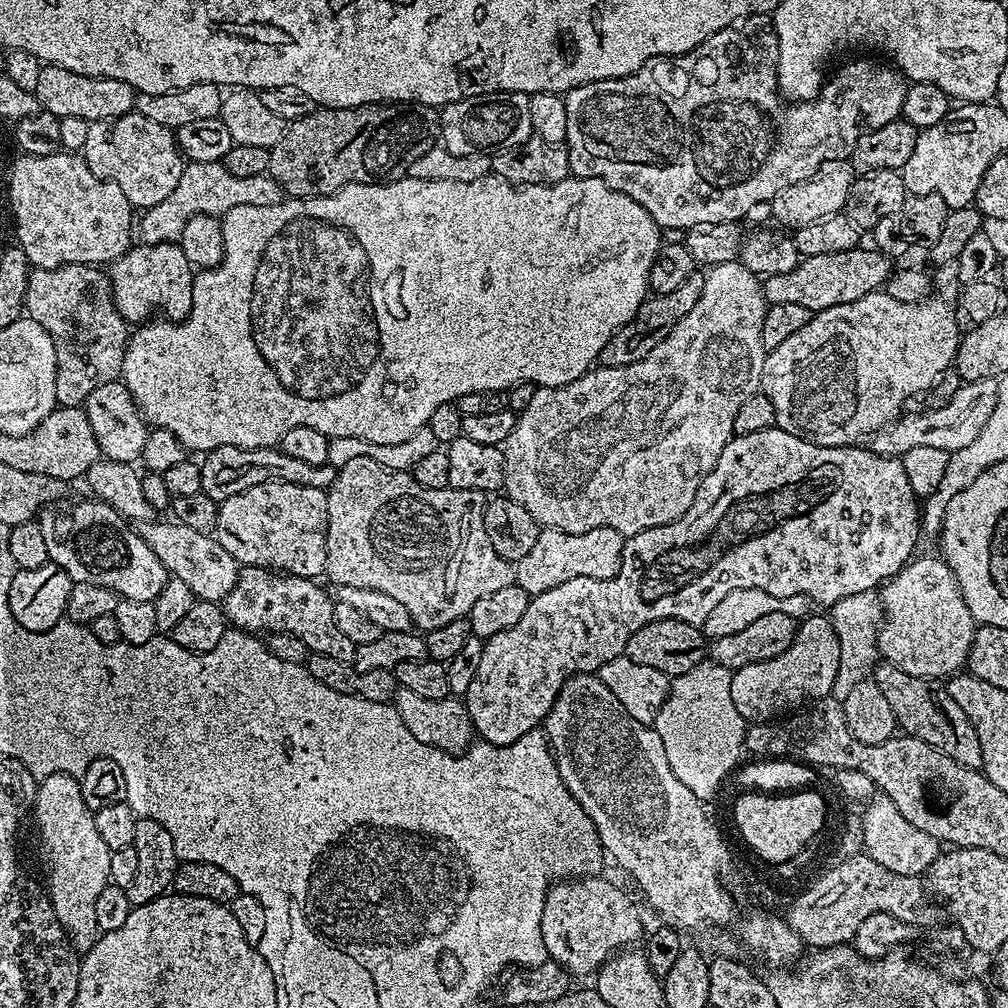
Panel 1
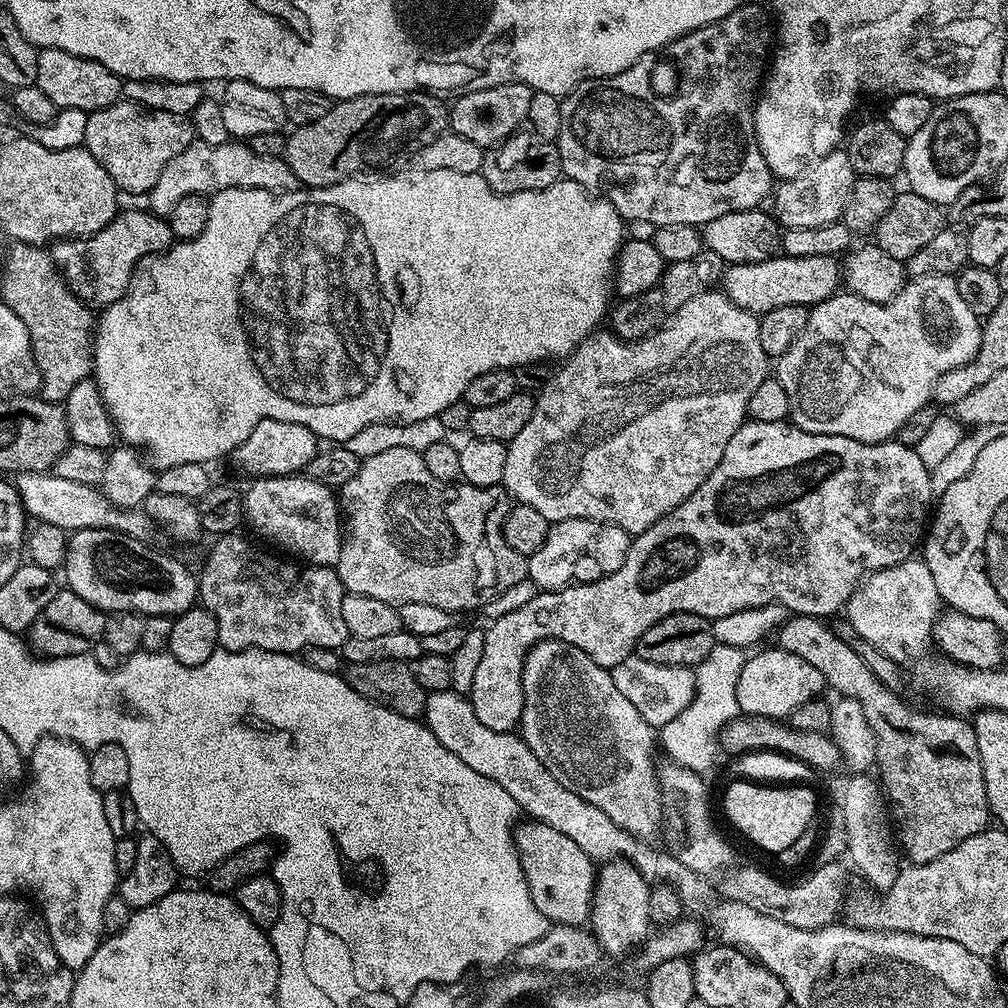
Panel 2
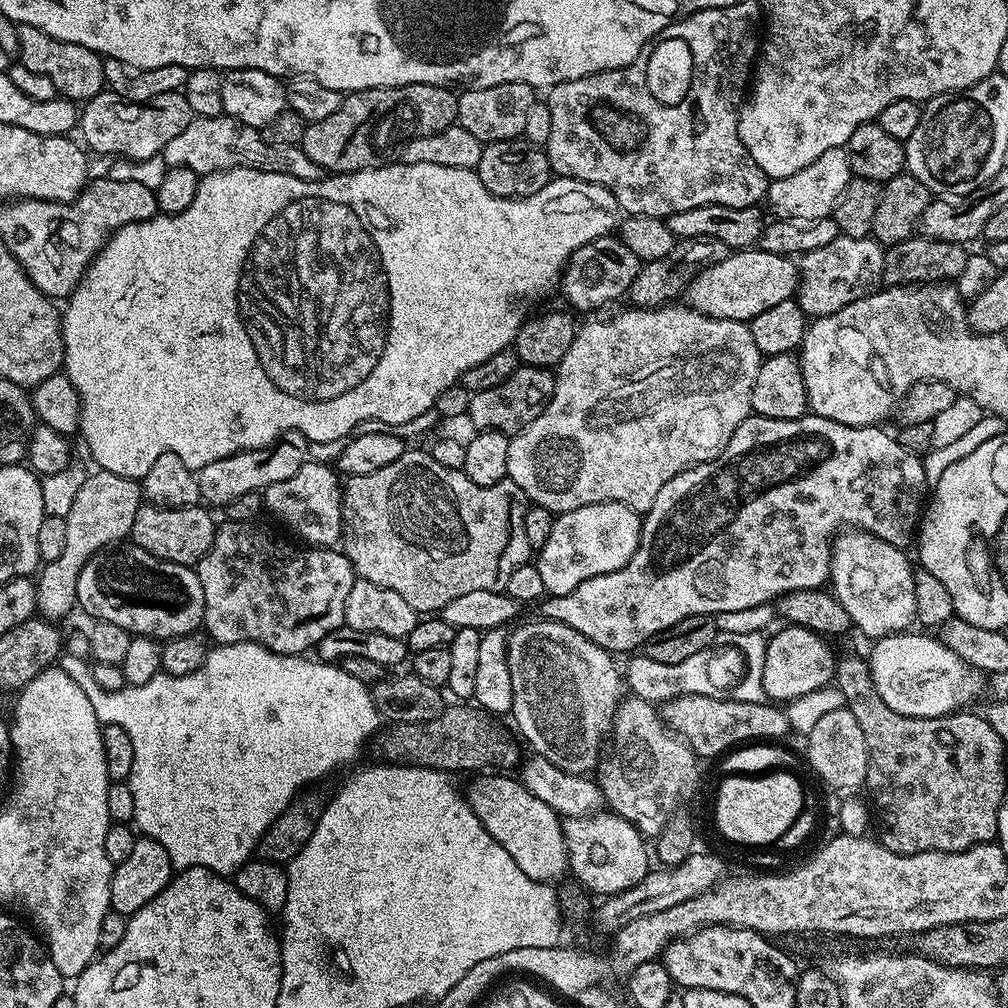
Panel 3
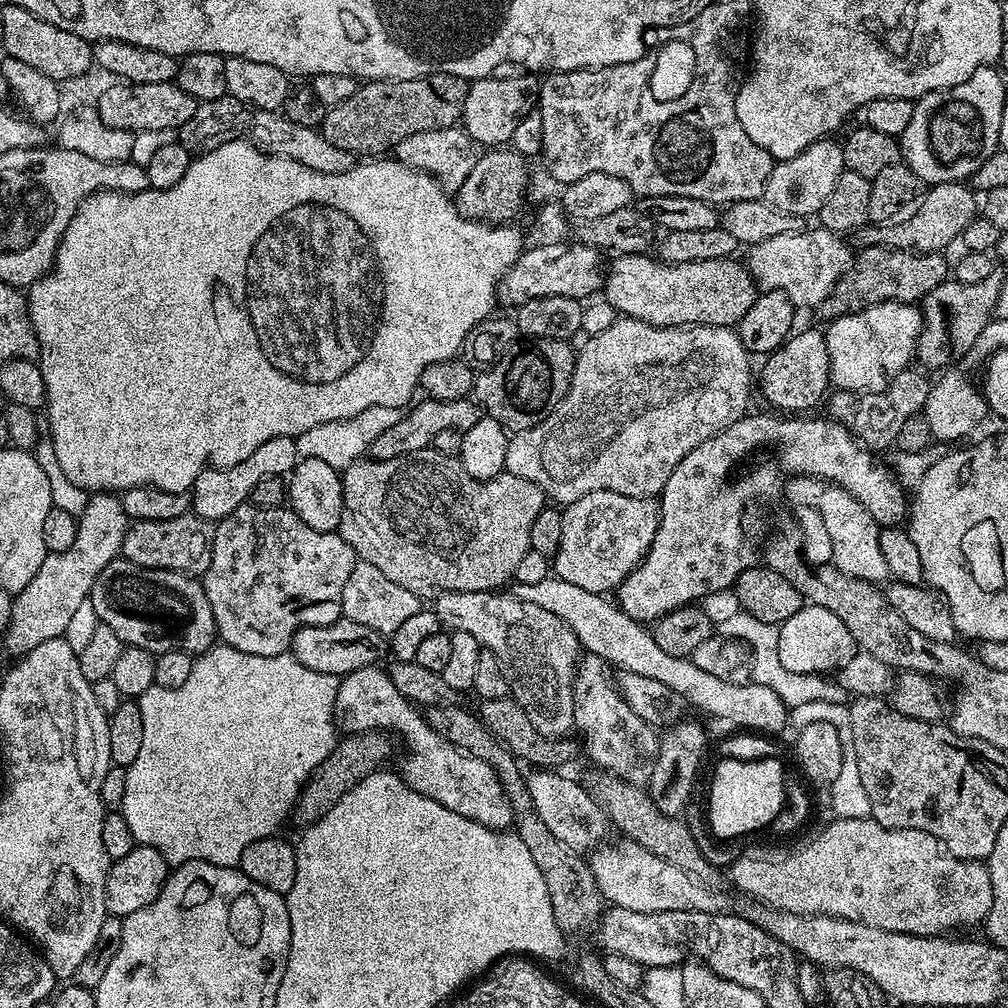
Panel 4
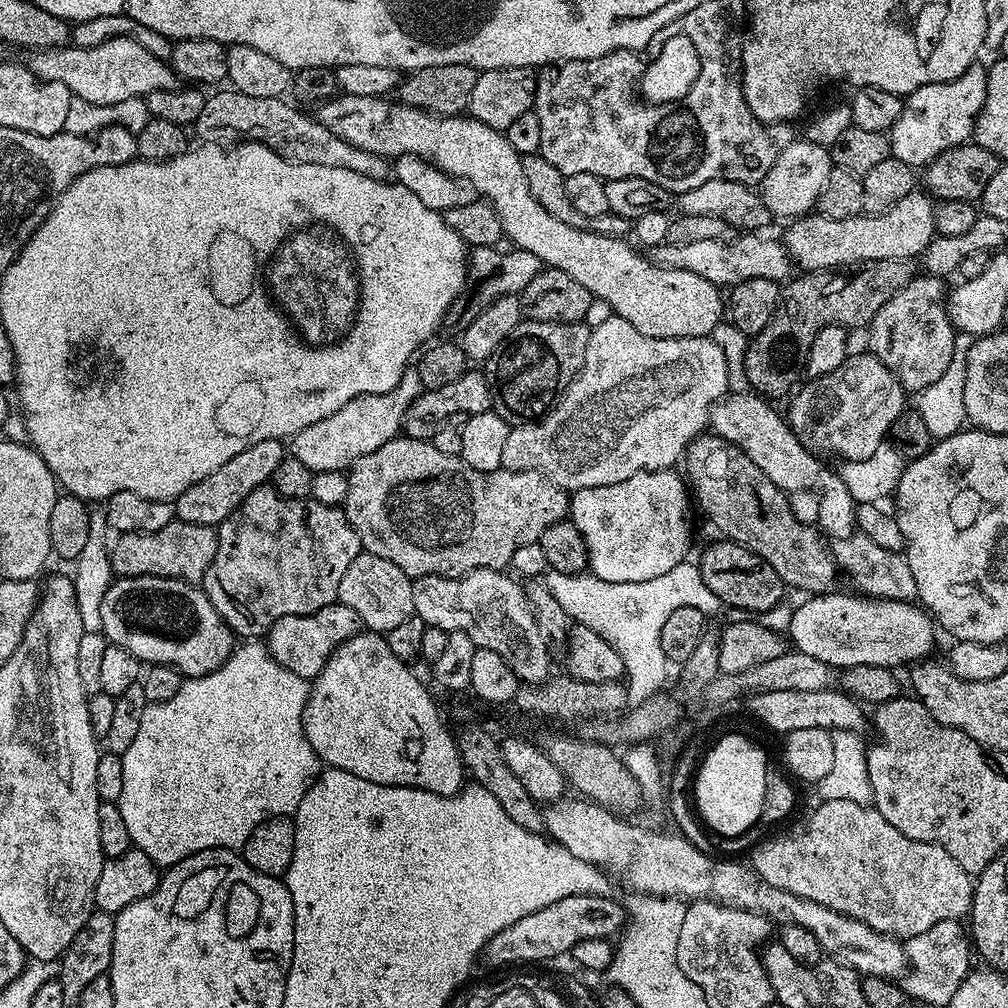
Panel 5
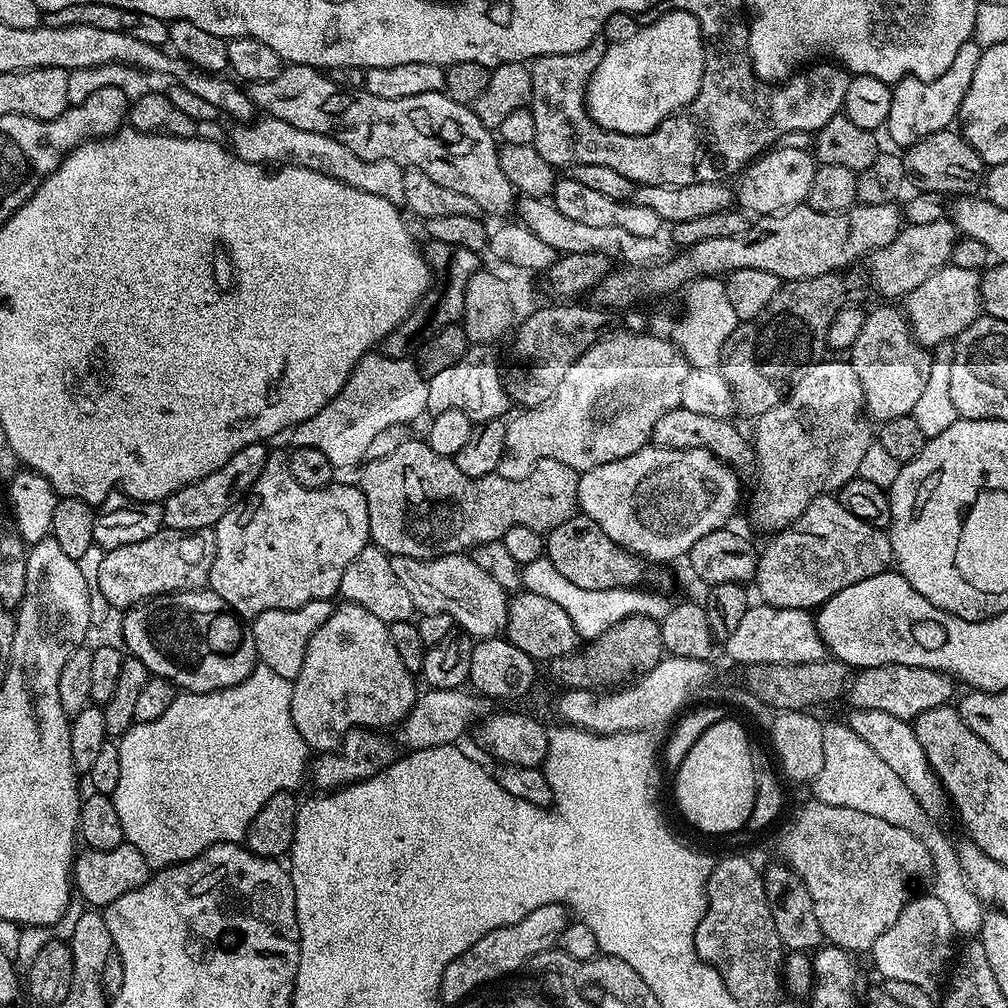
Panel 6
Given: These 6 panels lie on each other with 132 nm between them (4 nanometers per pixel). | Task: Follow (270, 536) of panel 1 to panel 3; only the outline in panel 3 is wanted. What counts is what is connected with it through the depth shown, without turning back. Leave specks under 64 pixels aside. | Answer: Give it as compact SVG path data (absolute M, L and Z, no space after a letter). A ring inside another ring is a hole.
M327 463L304 464L298 474L286 478L286 482L274 482L274 486L262 492L263 507L267 511L269 508L294 535L301 536L304 539L301 541L308 546L332 546L341 539L341 503L341 477Z

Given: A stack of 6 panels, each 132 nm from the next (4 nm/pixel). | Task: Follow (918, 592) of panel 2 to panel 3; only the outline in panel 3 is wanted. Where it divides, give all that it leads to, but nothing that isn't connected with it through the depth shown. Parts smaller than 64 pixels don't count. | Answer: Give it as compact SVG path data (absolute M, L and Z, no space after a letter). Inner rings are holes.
M844 530L833 539L830 591L842 606L846 606L855 631L879 638L913 627L916 620L914 564L908 561L908 554L905 549L890 546L890 542L869 532Z

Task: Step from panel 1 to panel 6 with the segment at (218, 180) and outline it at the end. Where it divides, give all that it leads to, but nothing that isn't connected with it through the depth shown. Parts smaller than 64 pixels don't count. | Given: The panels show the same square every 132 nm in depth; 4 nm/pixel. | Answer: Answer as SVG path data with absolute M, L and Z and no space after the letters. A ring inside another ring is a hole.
M261 115L259 118L237 123L233 128L236 129L232 132L231 151L248 164L314 170L346 186L366 190L366 194L378 194L378 198L386 198L397 206L404 203L402 178L405 168L398 162L358 158L358 154L354 154L350 146L342 146L342 142L338 142L333 136L298 130L298 126L290 126L290 122L282 122L273 116Z

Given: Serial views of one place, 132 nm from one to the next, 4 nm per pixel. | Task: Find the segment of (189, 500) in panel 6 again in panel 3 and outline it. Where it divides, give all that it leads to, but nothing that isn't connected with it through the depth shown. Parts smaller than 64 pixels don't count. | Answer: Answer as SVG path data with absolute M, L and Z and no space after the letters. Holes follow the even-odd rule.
M287 432L261 448L236 452L226 458L218 458L218 462L210 462L210 466L202 466L196 472L200 499L205 505L220 504L226 506L234 502L234 498L242 498L242 494L260 492L274 486L274 482L286 482L302 465L309 463L308 439L300 432Z

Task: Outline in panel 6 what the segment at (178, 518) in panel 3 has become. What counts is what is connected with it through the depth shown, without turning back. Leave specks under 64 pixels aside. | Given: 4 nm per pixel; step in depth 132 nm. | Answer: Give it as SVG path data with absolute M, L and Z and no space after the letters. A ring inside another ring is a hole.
M161 528L158 534L142 542L130 542L130 546L118 546L105 552L98 571L98 589L112 610L127 610L151 600L153 596L164 596L168 592L194 592L203 589L210 578L216 553L216 533L211 528L199 528L193 532Z

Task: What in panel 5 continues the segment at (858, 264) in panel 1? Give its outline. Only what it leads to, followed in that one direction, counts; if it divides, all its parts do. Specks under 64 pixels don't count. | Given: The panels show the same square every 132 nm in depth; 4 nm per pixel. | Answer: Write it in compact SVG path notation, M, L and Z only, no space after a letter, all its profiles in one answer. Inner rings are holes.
M337 94L324 101L315 109L314 119L326 130L338 134L346 142L362 150L370 150L385 158L397 156L420 156L437 164L446 174L456 176L459 180L470 182L474 190L491 204L502 222L502 230L515 247L534 254L541 265L557 268L569 275L577 284L584 286L597 301L600 300L615 315L626 318L634 330L650 338L694 338L695 336L711 337L717 325L726 316L726 296L714 282L706 282L699 274L690 274L690 270L674 270L664 264L654 264L643 251L631 248L627 239L618 236L603 236L589 232L587 228L575 228L549 214L526 183L524 162L514 146L510 146L507 135L496 132L490 126L472 119L471 115L440 116L437 112L428 112L425 108L411 108L409 104L393 102L391 99L375 96L358 98Z

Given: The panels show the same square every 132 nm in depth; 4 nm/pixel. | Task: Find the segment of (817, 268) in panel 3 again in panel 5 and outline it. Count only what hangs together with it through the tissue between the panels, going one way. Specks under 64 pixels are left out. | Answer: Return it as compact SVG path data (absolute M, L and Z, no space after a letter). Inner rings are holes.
M737 234L731 242L684 242L682 244L665 242L651 249L650 259L654 264L664 264L674 270L690 270L690 274L699 274L701 278L706 278L706 282L714 282L718 286L750 282L750 278L787 281L793 275L794 261L779 239L771 240L770 237L764 235L768 234Z

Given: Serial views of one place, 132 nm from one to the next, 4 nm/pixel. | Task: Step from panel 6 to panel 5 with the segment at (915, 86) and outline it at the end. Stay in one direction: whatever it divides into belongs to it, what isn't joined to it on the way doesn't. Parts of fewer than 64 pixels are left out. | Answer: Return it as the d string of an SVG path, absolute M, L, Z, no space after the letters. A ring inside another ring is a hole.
M974 63L958 78L954 78L950 82L922 86L907 96L904 100L902 114L898 118L898 122L894 122L890 133L890 152L895 159L906 162L914 170L920 170L946 150L956 148L960 144L967 144L973 139L976 131L976 119L986 102L988 86L988 68L982 64Z

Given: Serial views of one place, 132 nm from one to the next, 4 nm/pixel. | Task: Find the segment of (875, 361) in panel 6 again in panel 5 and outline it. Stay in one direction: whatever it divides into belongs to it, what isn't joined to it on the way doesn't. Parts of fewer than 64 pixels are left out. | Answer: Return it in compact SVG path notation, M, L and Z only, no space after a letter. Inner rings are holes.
M919 274L909 279L905 288L900 288L867 325L868 344L873 356L881 360L897 376L900 385L909 393L923 392L930 382L938 382L946 366L958 350L958 330L948 316L945 281L938 276Z

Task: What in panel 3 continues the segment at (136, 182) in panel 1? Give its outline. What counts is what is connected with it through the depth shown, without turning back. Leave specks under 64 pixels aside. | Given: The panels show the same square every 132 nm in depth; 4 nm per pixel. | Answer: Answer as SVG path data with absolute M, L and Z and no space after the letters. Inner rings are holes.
M105 90L79 109L78 133L79 139L93 153L101 152L107 158L144 160L161 155L166 142L182 134L193 118L190 102L186 102L183 91L158 94L158 98L149 100L147 104L131 104L118 94Z

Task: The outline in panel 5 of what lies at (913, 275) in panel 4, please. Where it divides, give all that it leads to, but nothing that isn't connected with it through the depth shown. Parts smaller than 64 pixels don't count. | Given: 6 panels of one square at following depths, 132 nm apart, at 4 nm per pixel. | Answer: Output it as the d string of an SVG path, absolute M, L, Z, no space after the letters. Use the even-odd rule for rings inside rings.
M867 260L865 264L853 267L850 274L817 272L800 274L800 277L797 275L789 279L783 285L780 303L777 304L776 312L770 318L770 322L766 322L761 332L748 341L748 348L745 350L745 372L749 385L764 398L784 395L787 397L801 383L800 375L802 377L805 375L810 346L814 346L818 330L831 324L843 324L849 330L860 327L863 329L871 324L874 314L878 314L878 310L882 310L882 306L886 306L886 302L890 302L890 298L894 298L894 294L898 294L900 288L908 285L910 279L908 267L909 265L903 260Z

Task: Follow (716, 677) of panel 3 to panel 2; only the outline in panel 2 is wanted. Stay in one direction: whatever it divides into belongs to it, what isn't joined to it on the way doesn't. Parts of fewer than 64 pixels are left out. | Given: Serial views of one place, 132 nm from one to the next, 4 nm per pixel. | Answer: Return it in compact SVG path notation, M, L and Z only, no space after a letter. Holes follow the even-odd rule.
M635 654L627 656L618 666L611 669L614 686L631 702L634 710L642 714L642 718L654 730L667 726L671 720L678 718L696 693L696 674L692 668L679 668L678 666L662 666L654 662L646 662L646 658Z

